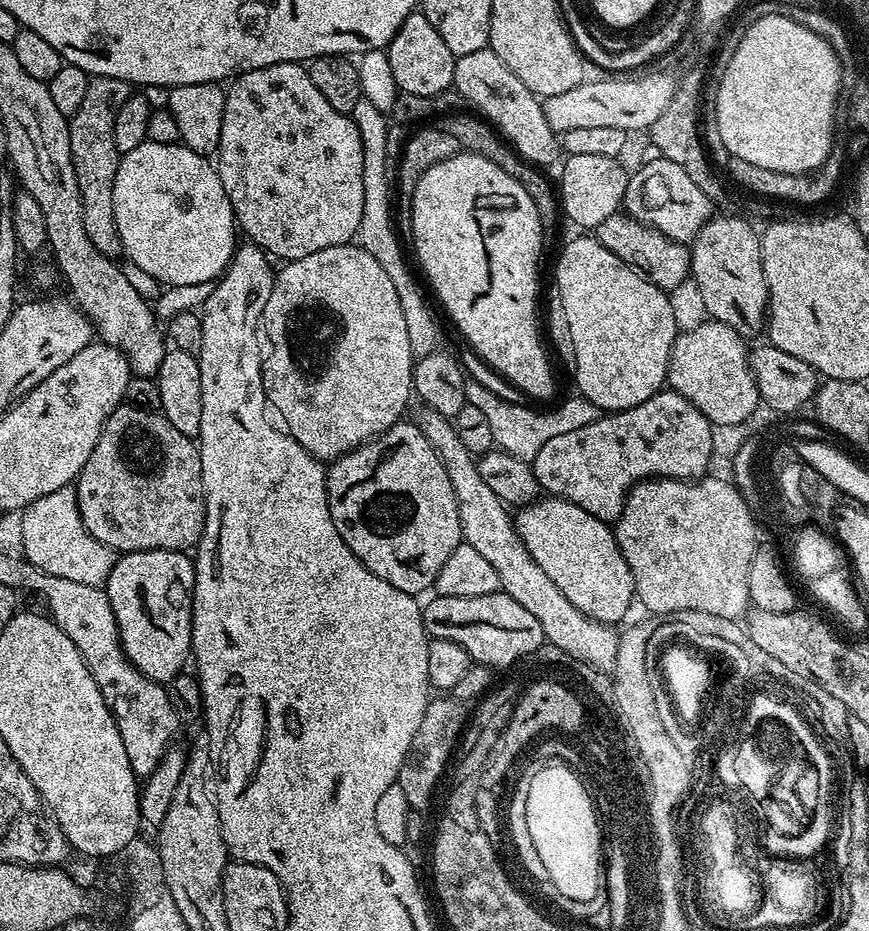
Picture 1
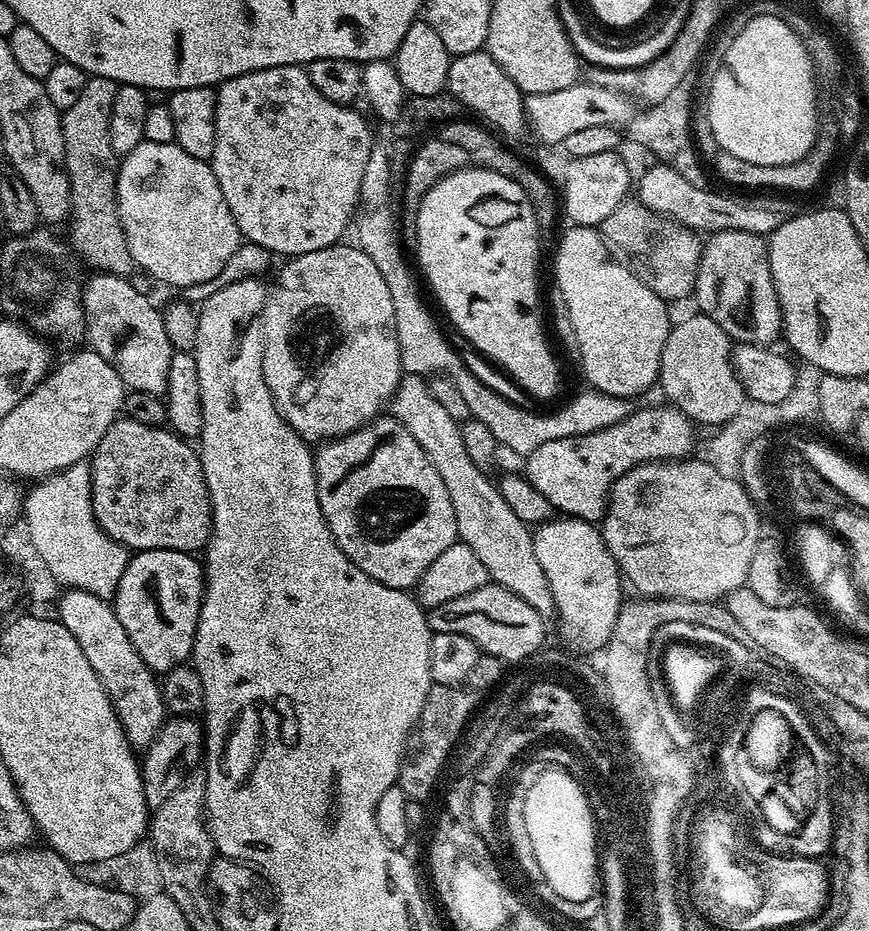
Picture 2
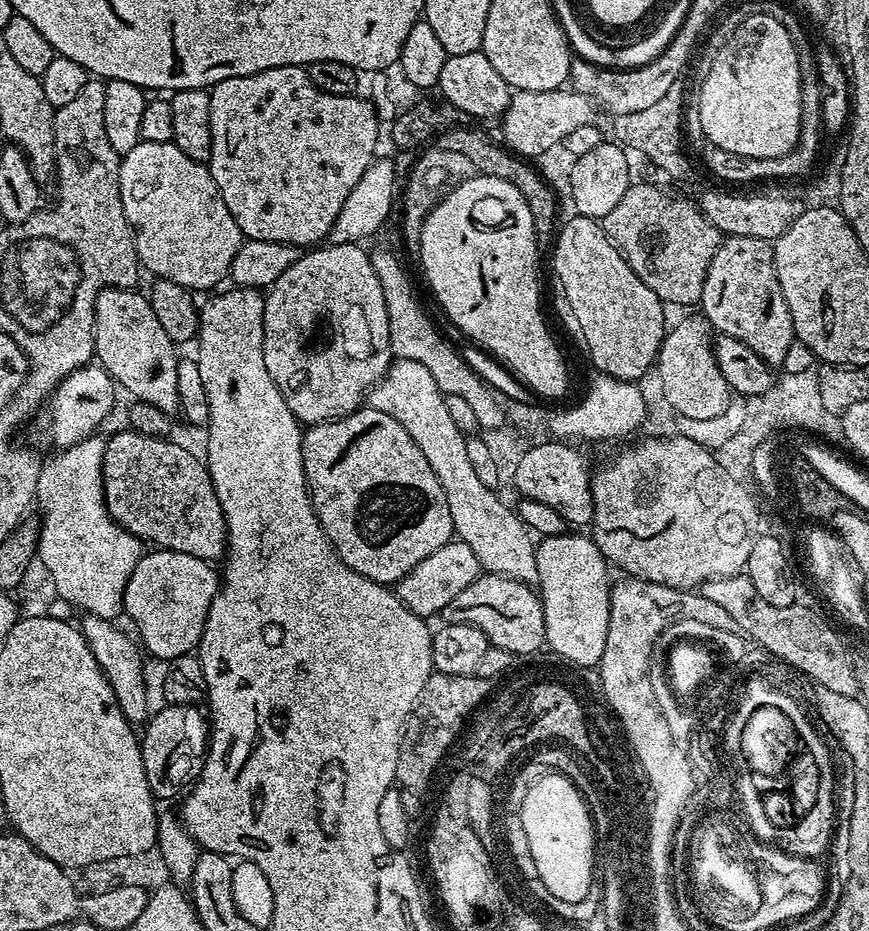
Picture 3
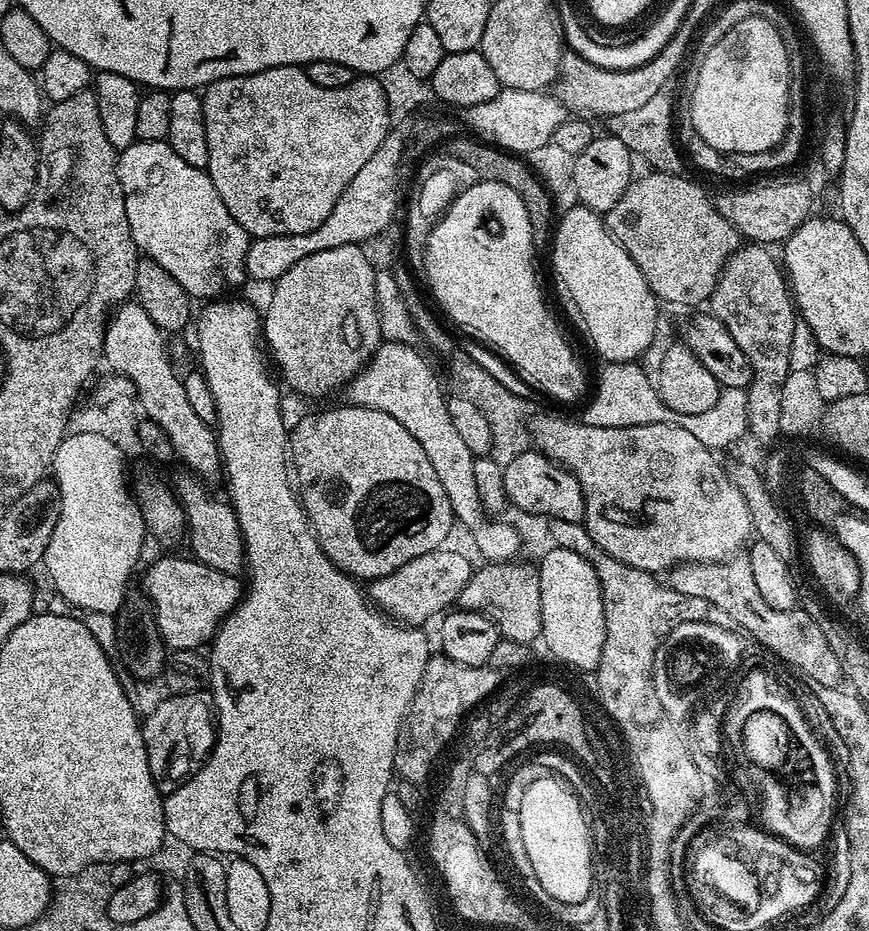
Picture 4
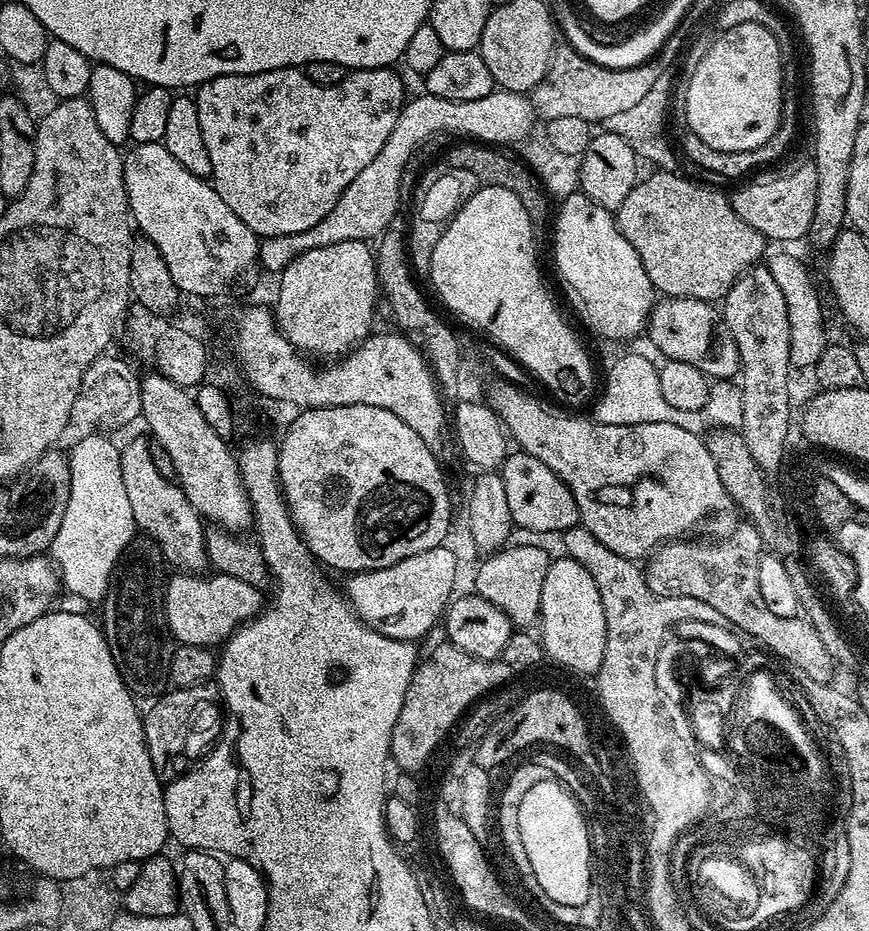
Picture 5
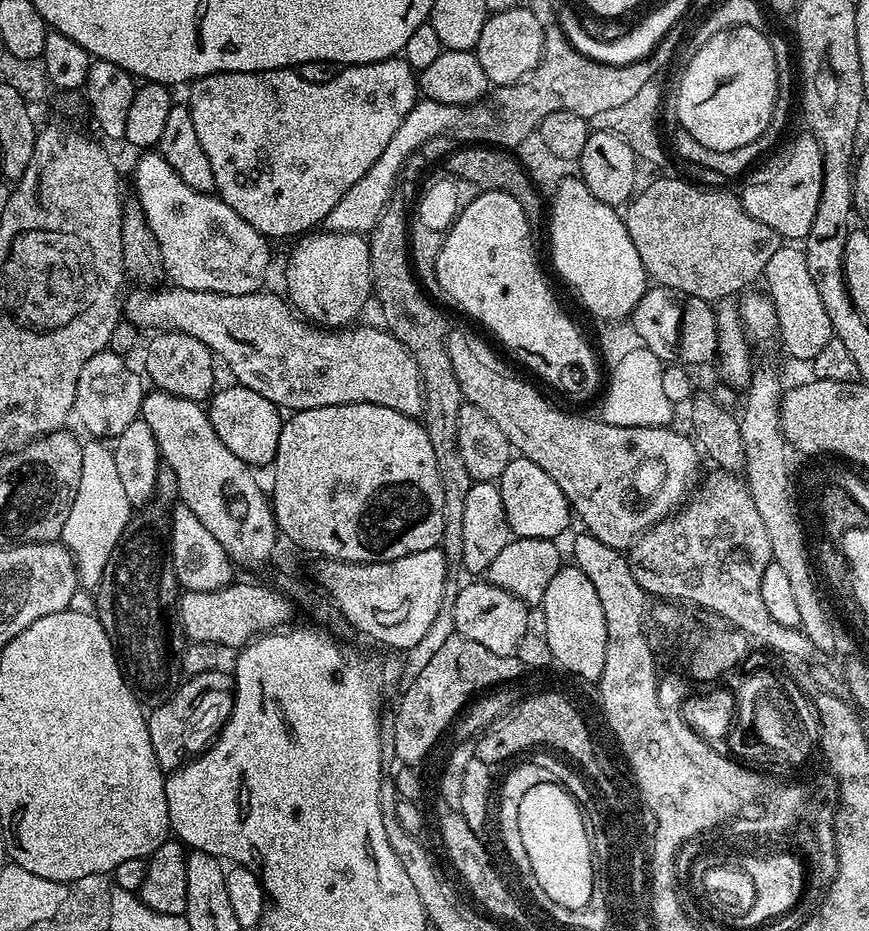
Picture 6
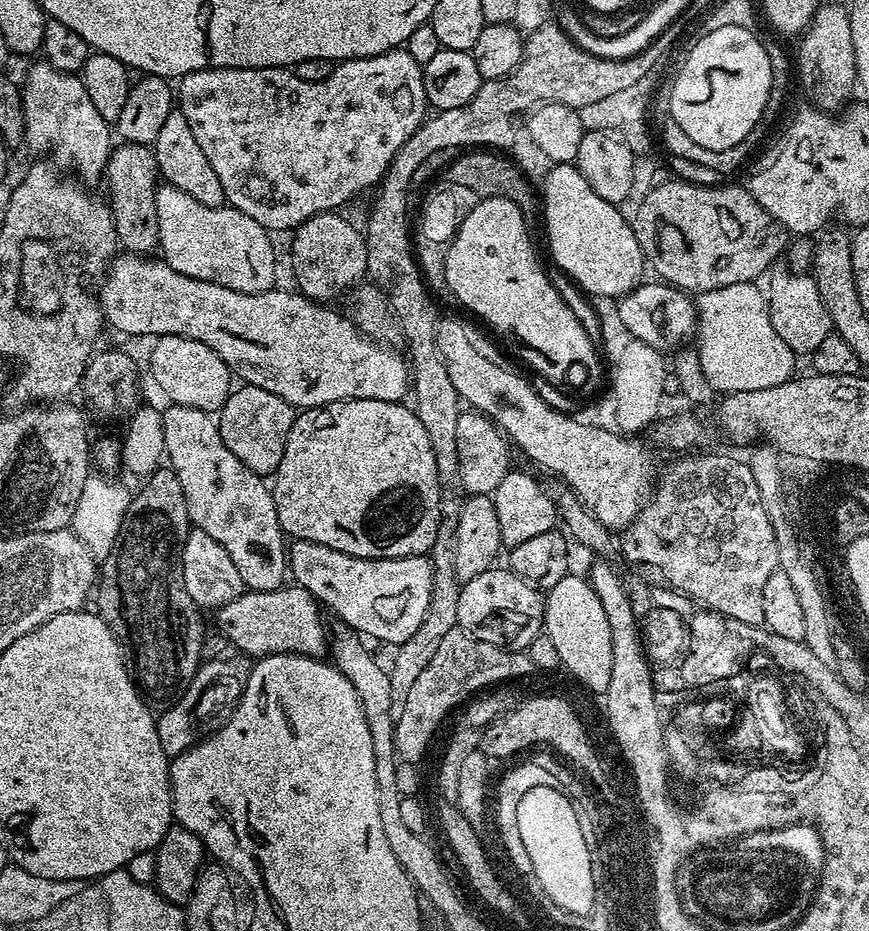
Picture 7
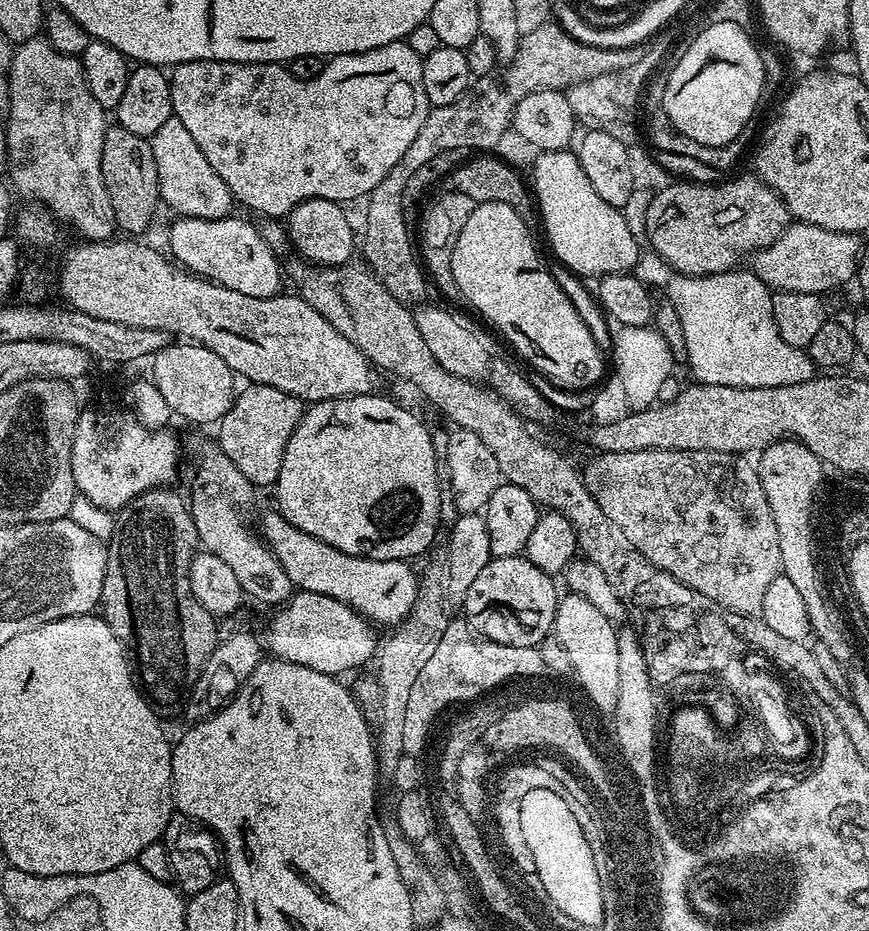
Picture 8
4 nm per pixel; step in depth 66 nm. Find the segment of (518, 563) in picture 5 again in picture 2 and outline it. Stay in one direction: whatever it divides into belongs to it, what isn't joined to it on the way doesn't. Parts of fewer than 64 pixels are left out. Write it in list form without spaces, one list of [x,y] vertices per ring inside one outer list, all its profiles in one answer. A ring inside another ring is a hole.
[[[483,584],[470,594],[462,594],[462,598],[454,602],[446,602],[431,609],[427,617],[433,633],[464,634],[479,646],[481,653],[498,658],[508,666],[534,655],[536,651],[539,653],[545,647],[545,617],[540,616],[534,606],[522,602],[518,594],[506,590],[500,584]]]

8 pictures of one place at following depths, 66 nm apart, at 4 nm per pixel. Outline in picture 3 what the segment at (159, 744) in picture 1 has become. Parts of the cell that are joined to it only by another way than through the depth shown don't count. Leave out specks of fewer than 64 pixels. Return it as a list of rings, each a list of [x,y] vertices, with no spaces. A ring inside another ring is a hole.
[[[89,614],[83,619],[84,621],[79,621],[78,624],[80,632],[86,638],[106,682],[110,682],[110,690],[114,690],[114,698],[118,698],[122,714],[127,720],[131,720],[133,725],[143,725],[149,719],[150,707],[148,708],[148,692],[144,689],[144,664],[140,661],[142,652],[137,641],[133,637],[132,641],[119,628],[119,623]]]

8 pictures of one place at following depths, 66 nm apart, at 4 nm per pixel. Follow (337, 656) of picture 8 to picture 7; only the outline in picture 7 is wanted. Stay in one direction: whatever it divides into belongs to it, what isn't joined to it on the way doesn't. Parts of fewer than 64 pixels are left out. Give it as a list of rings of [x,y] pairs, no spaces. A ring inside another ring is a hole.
[[[285,586],[278,590],[266,590],[265,592],[245,590],[240,597],[215,609],[214,616],[216,616],[216,628],[221,632],[217,633],[231,647],[233,644],[237,653],[243,654],[245,657],[259,658],[274,652],[294,652],[298,656],[320,658],[326,652],[326,624],[324,628],[324,620],[320,617],[320,612],[322,613],[321,605],[305,588]]]

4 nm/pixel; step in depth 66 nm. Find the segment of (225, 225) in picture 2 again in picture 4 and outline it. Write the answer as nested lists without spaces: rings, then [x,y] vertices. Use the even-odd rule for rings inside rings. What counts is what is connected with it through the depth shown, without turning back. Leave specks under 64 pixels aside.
[[[137,140],[135,144],[131,144],[119,153],[116,161],[116,173],[120,179],[122,194],[126,202],[126,218],[130,222],[130,234],[134,238],[137,249],[147,259],[158,262],[158,266],[162,266],[162,270],[166,270],[166,274],[170,274],[170,278],[174,278],[174,282],[178,282],[178,286],[182,286],[182,290],[186,290],[189,297],[208,296],[204,298],[216,298],[221,294],[227,293],[224,292],[227,288],[236,288],[240,283],[245,282],[244,263],[246,262],[250,237],[248,233],[242,230],[242,226],[238,226],[238,222],[234,222],[230,210],[226,210],[226,202],[222,202],[222,198],[218,198],[218,190],[214,190],[214,182],[205,169],[198,166],[190,166],[190,162],[185,162],[182,158],[178,158],[178,154],[174,154],[174,150],[170,147],[167,140]]]

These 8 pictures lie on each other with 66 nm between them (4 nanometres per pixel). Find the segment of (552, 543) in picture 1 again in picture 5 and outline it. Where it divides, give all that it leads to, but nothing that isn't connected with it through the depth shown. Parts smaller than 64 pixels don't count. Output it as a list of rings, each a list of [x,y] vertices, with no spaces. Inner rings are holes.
[[[567,558],[553,559],[546,570],[546,582],[542,582],[542,602],[540,603],[540,619],[538,621],[539,627],[544,627],[544,636],[542,635],[542,643],[545,653],[549,657],[552,656],[561,664],[561,669],[573,668],[576,672],[588,672],[588,674],[595,674],[595,672],[602,666],[602,654],[606,650],[606,614],[602,614],[602,598],[598,598],[598,586],[594,586],[594,578],[590,578],[590,574],[586,574],[586,566],[582,566],[578,562],[569,560]]]

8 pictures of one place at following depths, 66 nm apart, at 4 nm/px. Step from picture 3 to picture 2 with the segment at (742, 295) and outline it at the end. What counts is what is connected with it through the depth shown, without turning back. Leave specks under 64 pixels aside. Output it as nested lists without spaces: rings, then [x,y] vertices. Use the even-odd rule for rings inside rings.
[[[742,230],[711,233],[703,241],[695,298],[695,307],[712,318],[733,341],[772,346],[781,339],[784,319],[770,274],[765,237]]]

